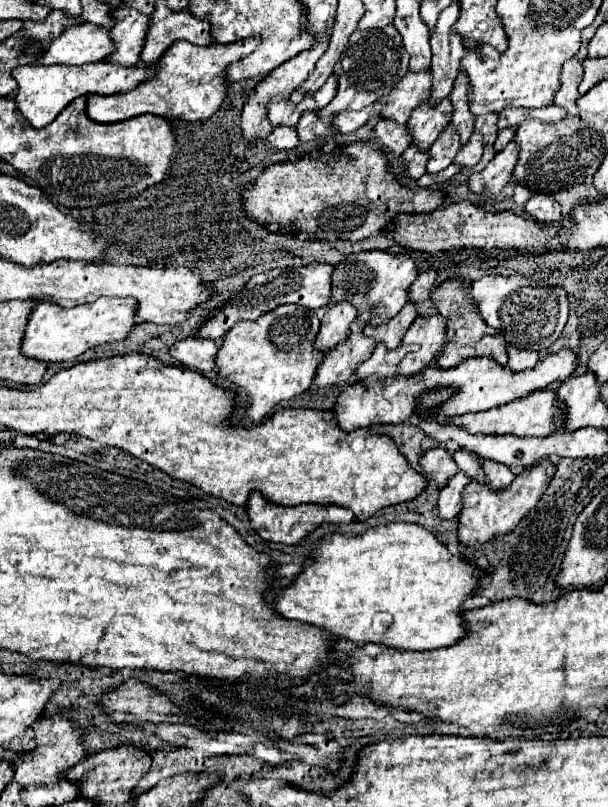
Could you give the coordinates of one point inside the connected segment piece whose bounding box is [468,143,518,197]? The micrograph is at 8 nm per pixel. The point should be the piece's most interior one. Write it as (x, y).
(496, 174)

